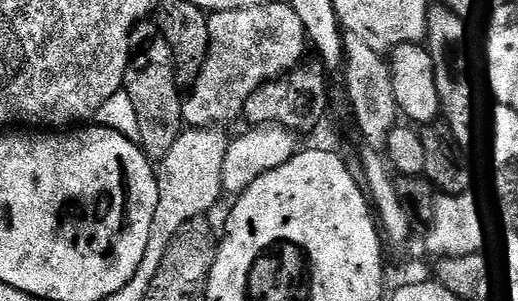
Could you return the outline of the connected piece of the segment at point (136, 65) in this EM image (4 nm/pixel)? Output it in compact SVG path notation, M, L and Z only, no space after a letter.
M141 22L134 29L135 35L140 35L128 61L124 64L121 74L122 91L134 104L134 115L138 118L139 145L144 155L153 162L163 160L164 155L174 146L174 142L182 131L182 117L180 115L180 100L176 98L176 84L172 81L172 68L168 65L170 53L163 35L157 34L155 23Z

